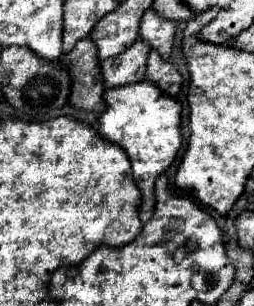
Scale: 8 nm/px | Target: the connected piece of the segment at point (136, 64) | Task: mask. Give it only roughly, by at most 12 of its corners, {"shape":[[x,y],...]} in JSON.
{"shape":[[146,42],[102,62],[106,88],[144,80]]}

